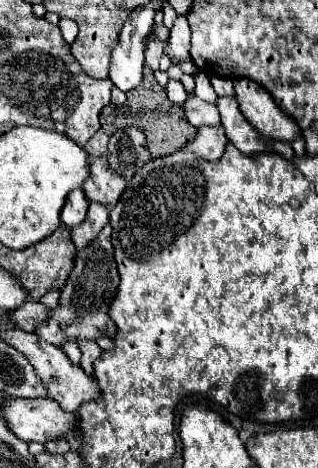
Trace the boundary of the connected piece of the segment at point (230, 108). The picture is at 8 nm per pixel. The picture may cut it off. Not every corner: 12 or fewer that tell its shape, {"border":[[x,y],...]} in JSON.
{"border":[[235,97],[217,109],[227,139],[243,153],[275,151],[291,159],[287,141],[263,139],[239,111]]}

